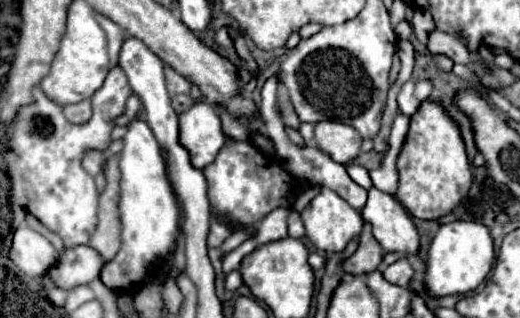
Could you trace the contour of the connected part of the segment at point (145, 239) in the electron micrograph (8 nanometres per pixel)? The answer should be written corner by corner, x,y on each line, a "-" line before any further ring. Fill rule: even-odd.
141,118
133,120
123,136
121,150
121,192
119,192
119,216
121,216
121,250
103,266
101,280
109,288
137,290
149,270
149,264
167,256
173,250
173,240
179,230
179,206
173,188
167,178
165,158
157,144
149,124
-
111,276
113,280
105,280

